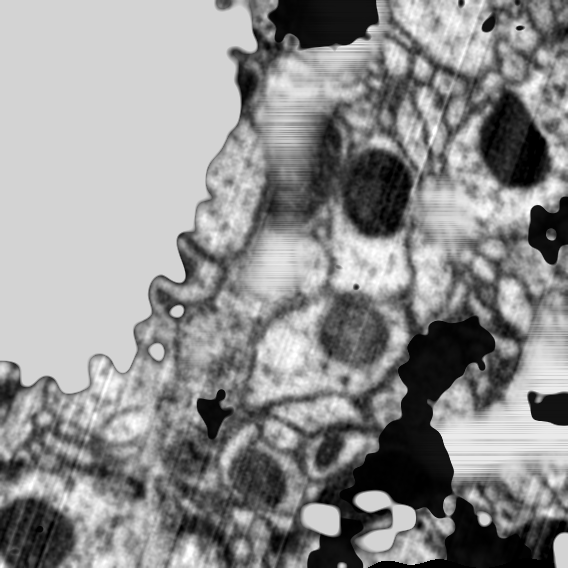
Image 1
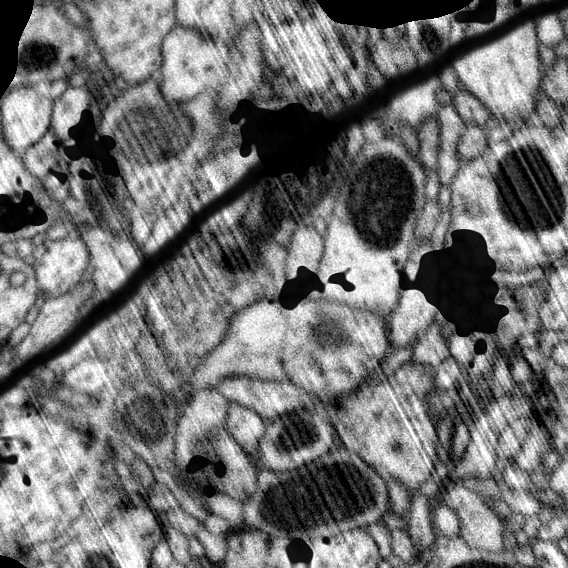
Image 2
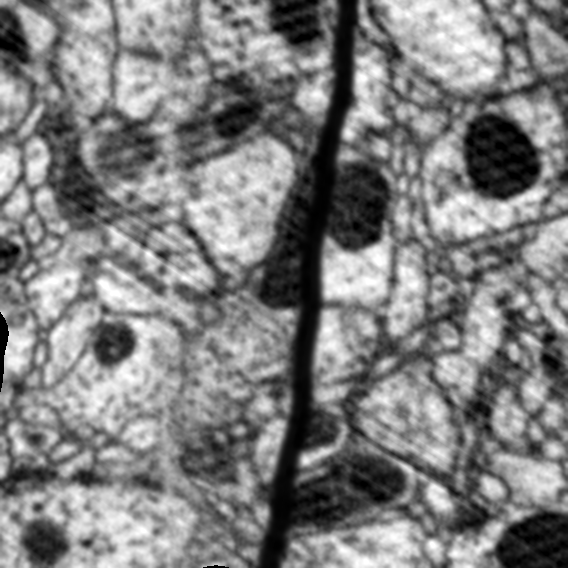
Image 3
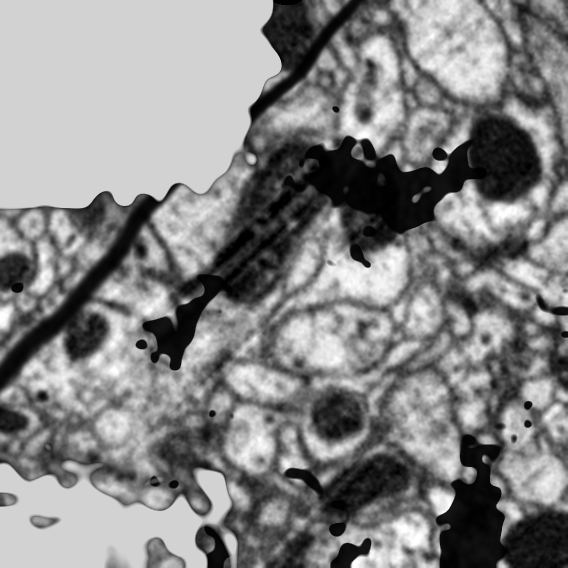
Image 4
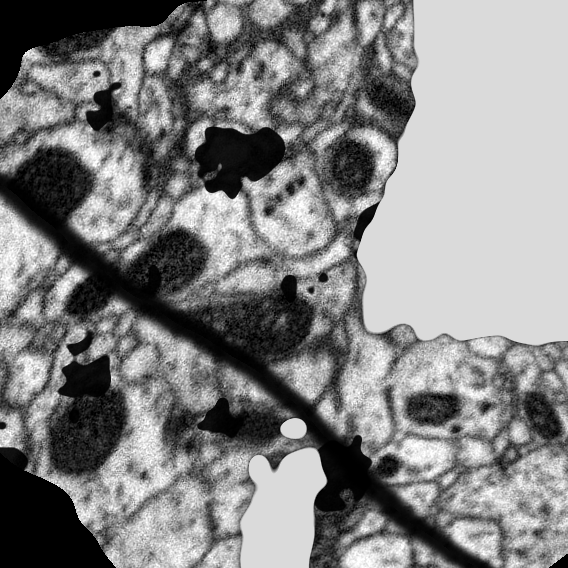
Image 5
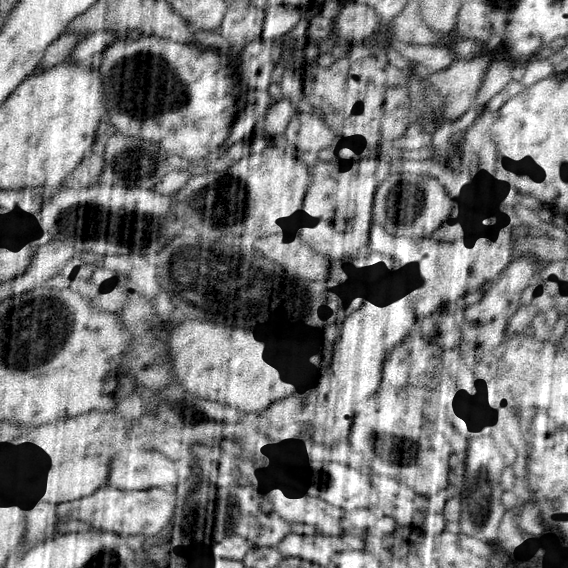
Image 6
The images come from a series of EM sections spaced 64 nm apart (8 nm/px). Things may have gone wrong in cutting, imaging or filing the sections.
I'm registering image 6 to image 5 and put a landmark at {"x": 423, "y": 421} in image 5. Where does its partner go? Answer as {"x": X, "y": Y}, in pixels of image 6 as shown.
{"x": 372, "y": 457}

